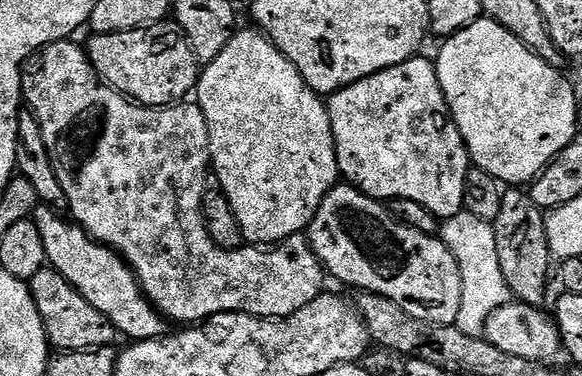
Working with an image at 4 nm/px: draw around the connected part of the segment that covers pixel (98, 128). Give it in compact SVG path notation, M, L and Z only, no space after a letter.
M62 41L52 43L49 47L42 47L40 52L33 56L32 60L23 68L23 103L33 116L39 121L43 129L43 141L51 153L51 165L57 169L59 185L63 185L65 196L69 202L72 218L76 220L84 231L87 231L93 239L103 241L105 246L113 248L122 256L126 263L133 268L137 279L154 306L165 316L166 320L189 319L185 321L204 321L213 315L223 311L243 311L250 315L257 315L261 319L286 319L291 313L303 309L303 305L311 305L315 297L323 293L321 287L321 275L323 268L319 257L313 254L306 240L294 237L288 240L287 245L277 245L272 249L262 249L257 245L237 247L231 253L226 253L221 247L215 245L215 241L209 239L207 225L201 217L201 193L203 185L211 174L211 160L209 158L209 130L207 121L201 118L200 110L195 109L194 104L182 101L168 109L146 109L139 103L130 101L120 91L110 87L97 78L97 70L89 62L89 52L84 46L72 47L72 42Z

